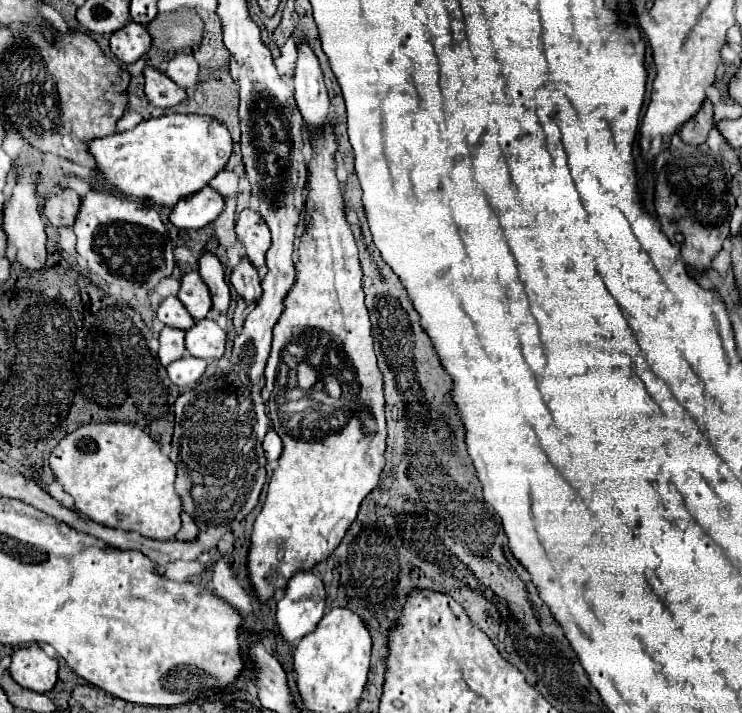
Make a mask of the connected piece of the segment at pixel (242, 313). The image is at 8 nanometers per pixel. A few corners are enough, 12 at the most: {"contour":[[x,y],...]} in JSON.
{"contour":[[238,300],[234,310],[234,324],[236,332],[240,332],[246,320],[246,304]]}

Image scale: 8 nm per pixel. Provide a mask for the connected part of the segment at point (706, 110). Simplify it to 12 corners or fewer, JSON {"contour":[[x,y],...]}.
{"contour":[[706,100],[696,116],[678,130],[686,144],[700,146],[714,128],[712,102]]}

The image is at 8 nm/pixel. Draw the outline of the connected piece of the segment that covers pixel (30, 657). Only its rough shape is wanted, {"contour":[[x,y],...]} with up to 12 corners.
{"contour":[[36,644],[12,652],[8,670],[22,688],[44,694],[58,662]]}

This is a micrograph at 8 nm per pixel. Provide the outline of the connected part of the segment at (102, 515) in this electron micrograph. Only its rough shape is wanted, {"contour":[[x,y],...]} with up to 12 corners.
{"contour":[[86,424],[50,470],[80,514],[170,540],[176,466],[140,428]]}

